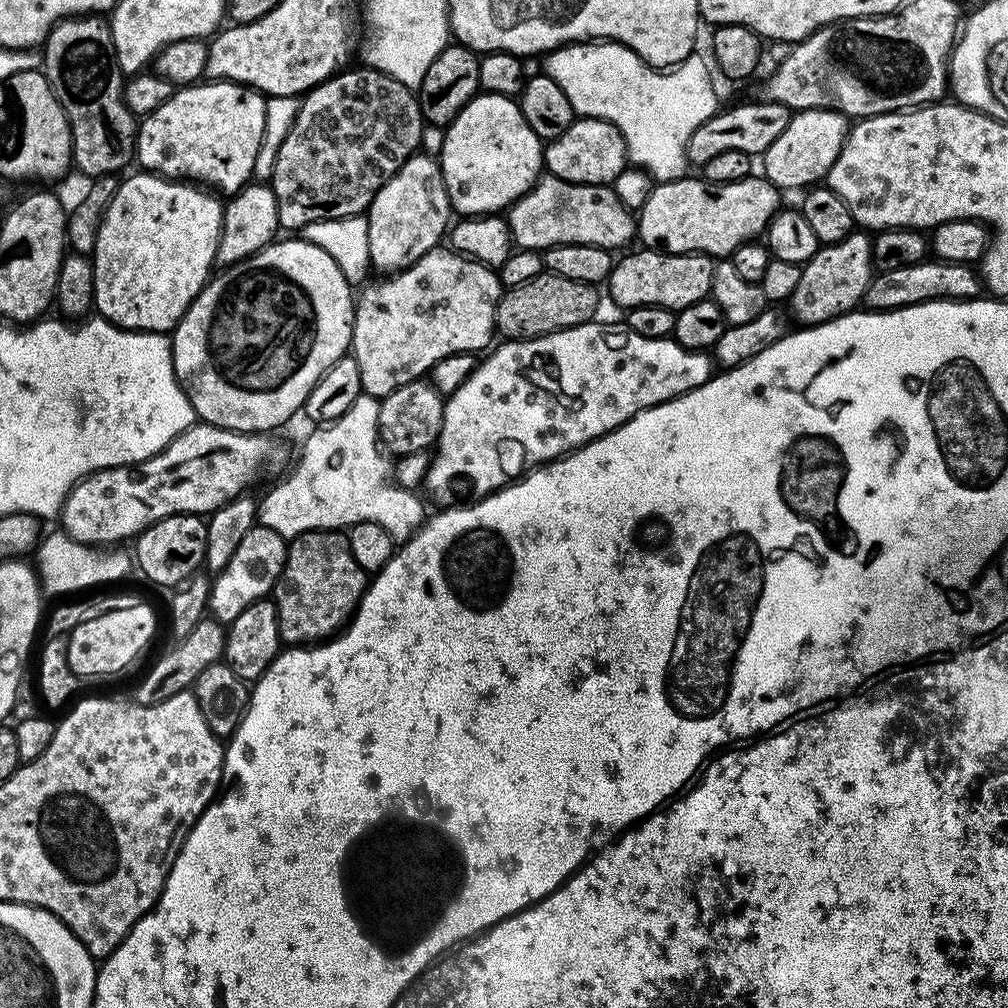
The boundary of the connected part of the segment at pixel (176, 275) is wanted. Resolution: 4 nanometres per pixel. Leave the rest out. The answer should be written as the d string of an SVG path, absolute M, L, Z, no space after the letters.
M147 170L137 173L129 180L120 180L120 189L104 211L96 249L90 253L94 274L94 308L117 328L168 334L175 329L176 323L192 305L193 298L210 279L216 264L224 204L219 195L195 183L173 180Z

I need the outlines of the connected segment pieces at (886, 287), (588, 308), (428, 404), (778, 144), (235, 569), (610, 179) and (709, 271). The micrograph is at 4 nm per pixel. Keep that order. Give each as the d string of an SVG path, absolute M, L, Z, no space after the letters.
M926 258L914 266L902 266L902 270L876 272L862 304L865 309L874 312L892 312L895 308L925 304L927 300L971 300L979 297L981 292L982 277L973 265Z
M547 270L522 286L504 288L496 307L496 332L504 340L533 340L551 332L561 332L563 328L573 328L597 319L600 296L593 285L574 282L574 278L562 278Z
M424 378L412 380L406 386L391 392L389 396L383 397L378 410L381 445L396 458L415 452L428 452L440 437L444 401L445 397L439 389Z
M829 108L797 111L786 126L786 130L782 130L776 141L762 153L763 179L781 190L787 188L804 190L809 186L819 185L839 158L842 146L848 141L849 131L850 120L843 112L835 112Z
M253 525L246 537L242 538L242 543L227 564L226 570L217 573L211 585L208 606L213 610L213 617L221 623L231 623L246 606L267 597L284 572L287 545L285 537L275 534L269 527Z
M577 118L558 138L547 141L544 148L544 168L566 182L575 184L611 185L629 163L622 134L605 120Z
M655 250L629 251L612 265L612 272L606 281L608 296L621 310L638 306L662 306L677 313L694 302L707 300L712 294L712 282L717 261L703 252L670 254Z

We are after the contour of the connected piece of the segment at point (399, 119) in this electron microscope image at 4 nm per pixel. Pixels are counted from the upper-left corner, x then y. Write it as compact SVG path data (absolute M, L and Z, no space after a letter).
M367 66L359 67L352 68L349 72L344 72L345 70L337 71L320 84L315 84L309 92L303 93L302 99L300 100L300 109L294 118L294 126L290 126L290 130L278 150L278 158L274 162L274 174L270 181L274 190L274 198L278 202L278 222L280 223L281 229L296 228L296 230L303 230L306 226L310 226L310 222L337 220L338 218L359 216L367 213L368 207L372 205L374 198L378 194L378 190L382 190L382 186L386 186L389 178L410 157L417 155L419 148L416 147L419 146L420 139L424 136L424 128L426 129L426 121L420 109L417 93L412 88L402 86L402 82L398 82L394 78L382 74L377 68Z

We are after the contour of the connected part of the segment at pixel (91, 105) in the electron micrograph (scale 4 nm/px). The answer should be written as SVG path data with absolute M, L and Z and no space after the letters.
M100 14L69 16L67 20L59 20L50 30L47 40L42 45L42 51L42 71L50 82L72 131L72 162L75 171L80 171L82 175L88 176L87 178L120 174L128 163L133 163L138 120L124 105L126 76L120 71L120 64L116 60L111 23Z

